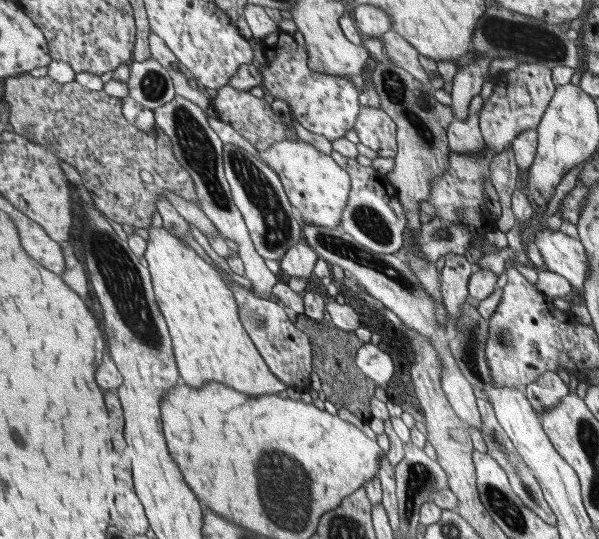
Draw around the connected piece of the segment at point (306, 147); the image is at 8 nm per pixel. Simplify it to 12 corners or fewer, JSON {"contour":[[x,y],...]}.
{"contour":[[300,139],[259,154],[303,223],[342,227],[353,179]]}

